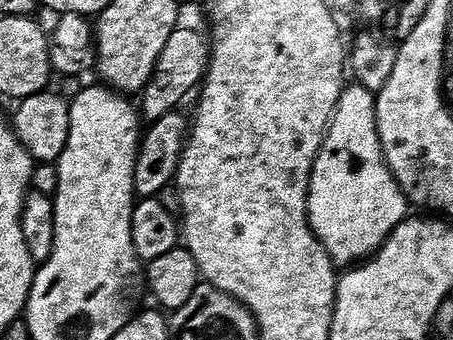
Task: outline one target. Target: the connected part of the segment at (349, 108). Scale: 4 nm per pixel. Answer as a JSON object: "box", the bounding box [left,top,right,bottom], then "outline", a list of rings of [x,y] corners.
{"box":[308,83,409,263],"outline":[[[355,83],[345,84],[340,90],[340,98],[332,113],[332,119],[328,122],[328,132],[316,152],[312,173],[308,176],[309,227],[333,262],[356,263],[375,253],[392,228],[404,220],[409,209],[404,192],[384,162],[384,152],[376,130],[375,96],[366,87]]]}

